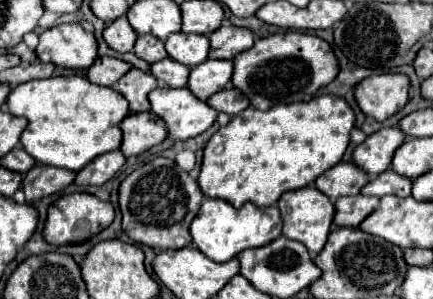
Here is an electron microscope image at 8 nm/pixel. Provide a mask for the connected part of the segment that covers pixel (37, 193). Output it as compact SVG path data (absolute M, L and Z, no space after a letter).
M35 164L31 170L23 174L21 188L25 192L27 202L37 202L45 196L61 192L63 188L73 184L73 180L75 180L75 172L71 170Z

